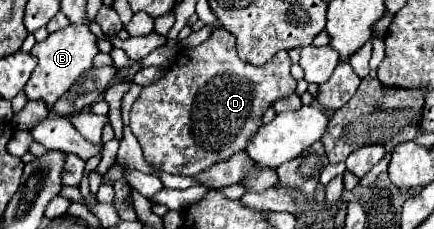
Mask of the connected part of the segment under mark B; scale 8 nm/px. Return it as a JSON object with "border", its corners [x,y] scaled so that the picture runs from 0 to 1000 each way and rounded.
{"border":[[[161,105],[147,131],[120,140],[101,183],[83,183],[74,210],[74,245],[88,253],[88,288],[78,297],[55,402],[65,445],[74,437],[97,437],[111,480],[120,480],[120,454],[175,358],[175,341],[212,297],[212,262],[226,227],[221,201],[221,157],[207,140],[198,105]]]}

